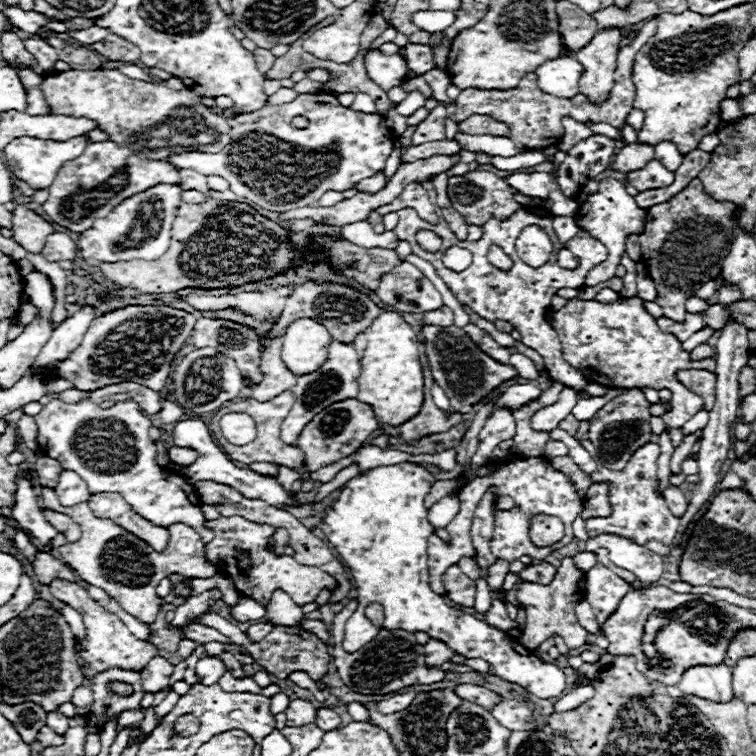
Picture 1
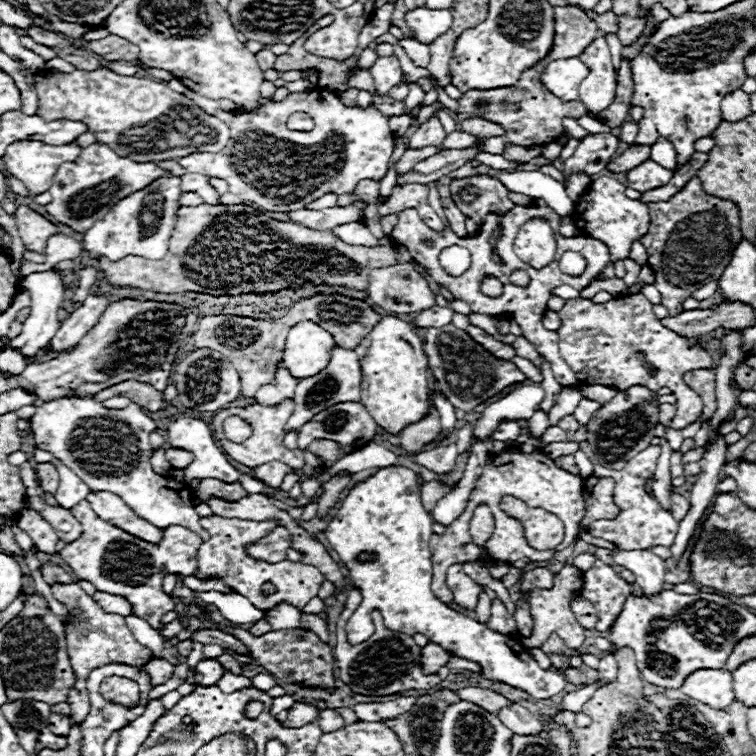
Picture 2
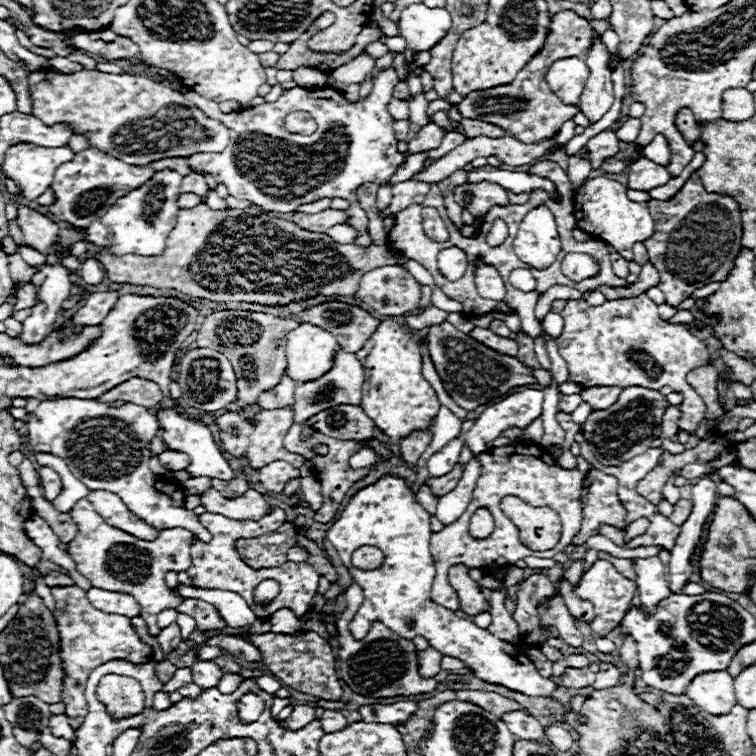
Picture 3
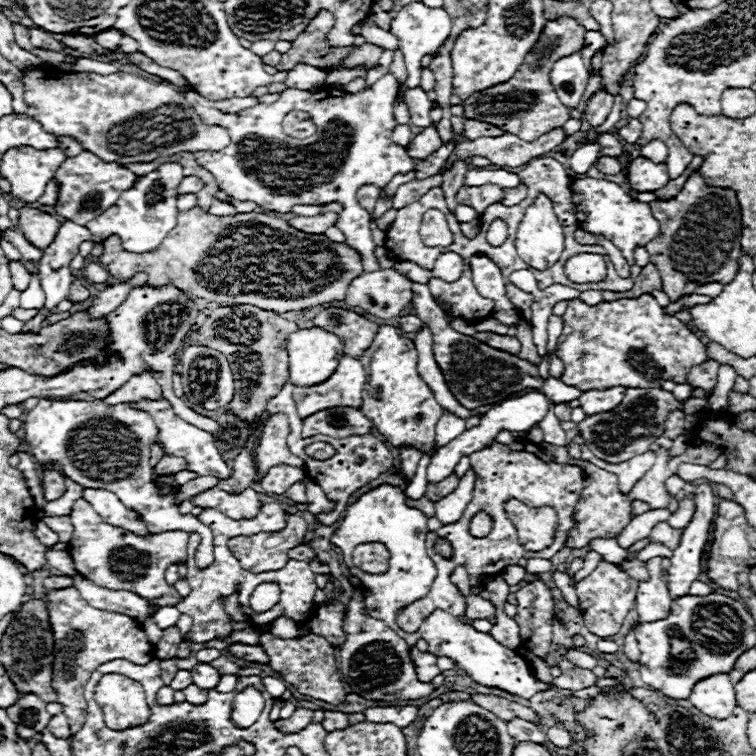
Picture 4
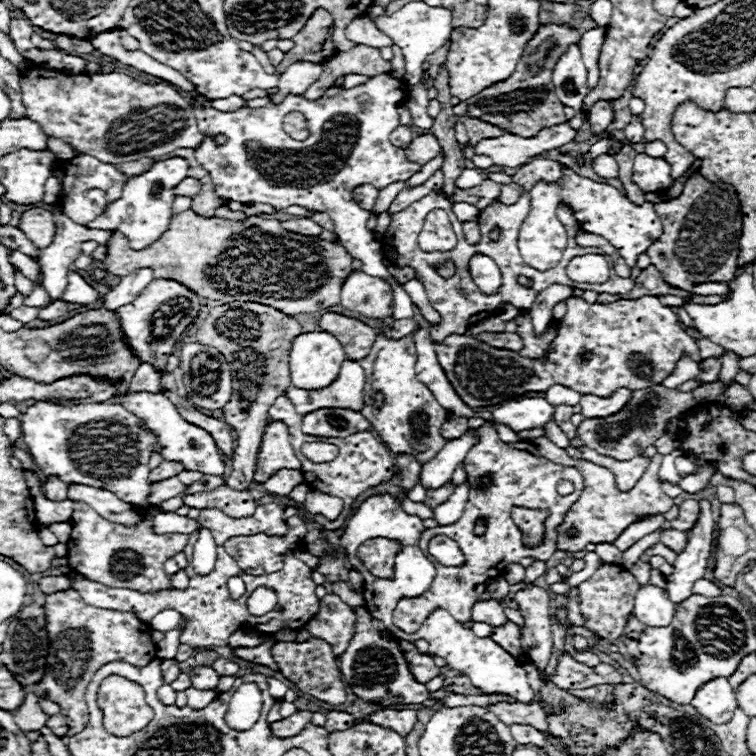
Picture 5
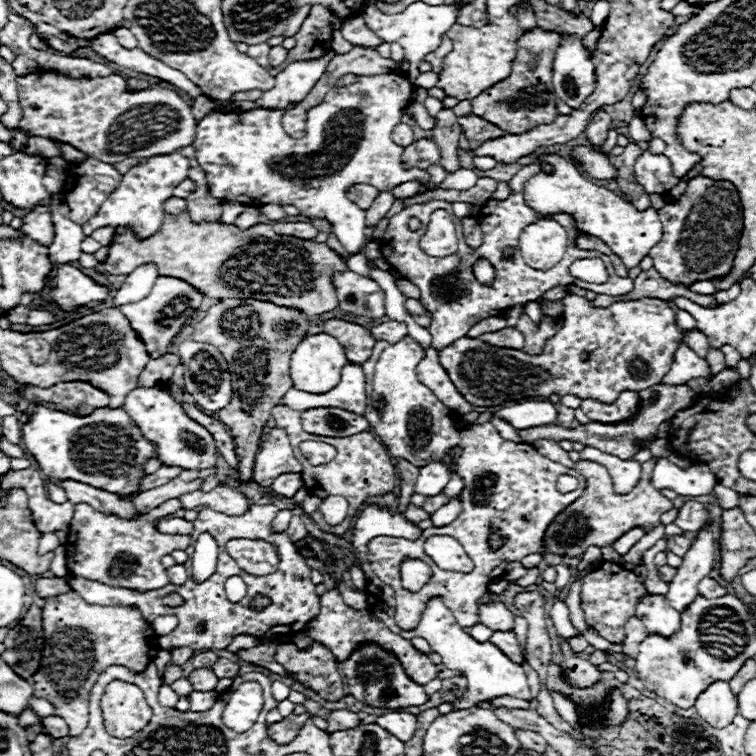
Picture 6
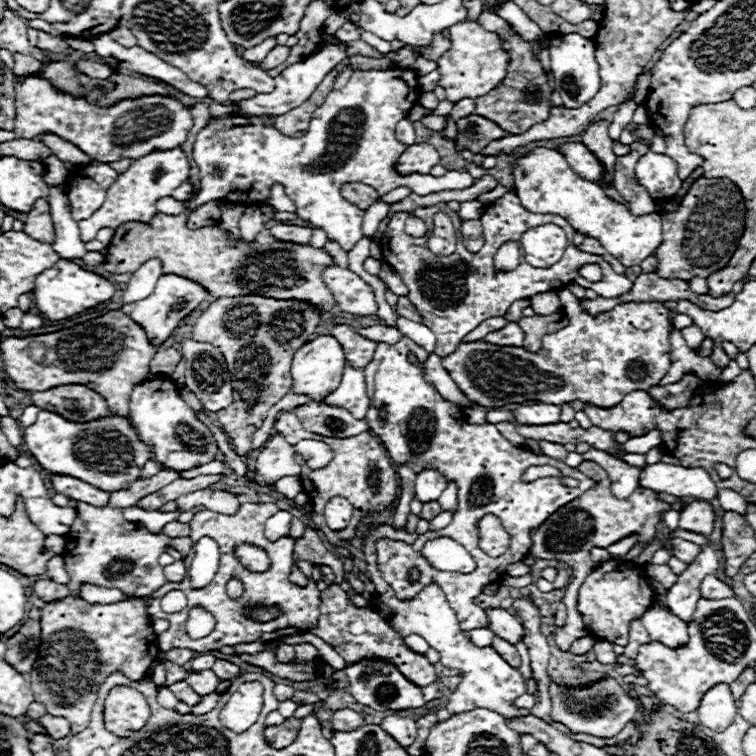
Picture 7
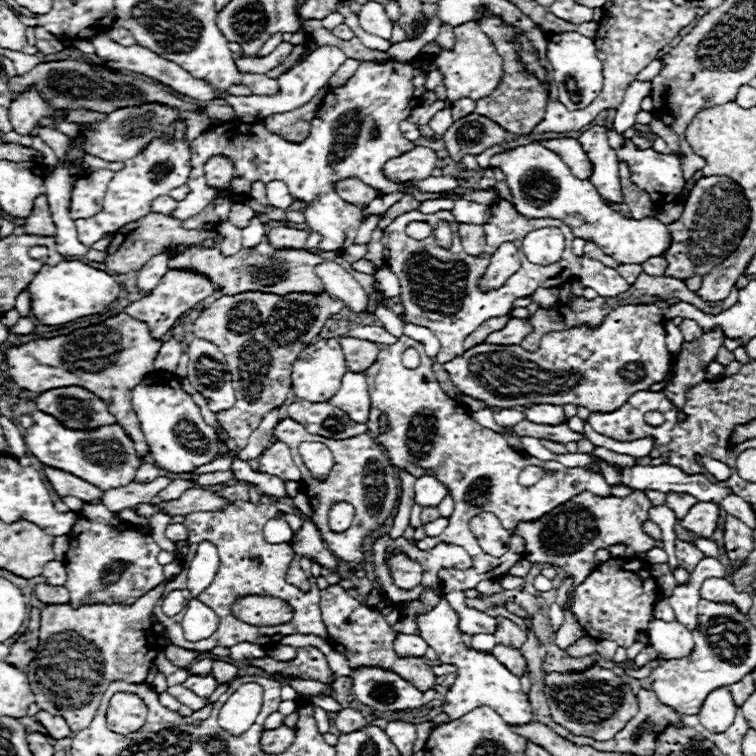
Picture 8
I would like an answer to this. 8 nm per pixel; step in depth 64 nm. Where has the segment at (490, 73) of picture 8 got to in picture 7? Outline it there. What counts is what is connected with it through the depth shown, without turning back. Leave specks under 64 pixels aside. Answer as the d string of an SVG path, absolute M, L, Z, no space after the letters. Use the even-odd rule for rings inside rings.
M454 24L450 28L452 46L438 58L438 72L440 72L440 86L446 90L446 98L450 102L458 102L462 98L480 98L496 88L508 68L508 54L500 48L498 36L494 32L486 32L480 24Z

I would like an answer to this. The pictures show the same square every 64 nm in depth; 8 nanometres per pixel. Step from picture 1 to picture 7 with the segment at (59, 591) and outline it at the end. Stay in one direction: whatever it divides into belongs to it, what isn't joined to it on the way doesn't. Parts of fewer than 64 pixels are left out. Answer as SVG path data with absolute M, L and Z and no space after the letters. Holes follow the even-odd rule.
M68 596L48 602L42 608L40 626L40 656L28 674L28 682L48 714L62 716L70 722L72 734L88 726L96 702L96 686L100 686L108 674L124 672L130 680L140 680L160 654L156 632L152 630L152 620L142 598L116 604L88 604L82 598Z

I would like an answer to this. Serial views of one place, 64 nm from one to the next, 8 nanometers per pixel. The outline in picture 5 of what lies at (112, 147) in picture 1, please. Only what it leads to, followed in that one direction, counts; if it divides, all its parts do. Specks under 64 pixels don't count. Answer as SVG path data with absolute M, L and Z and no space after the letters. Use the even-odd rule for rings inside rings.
M80 154L72 160L64 160L62 174L64 174L64 182L62 182L62 192L60 192L58 204L70 220L76 220L76 224L88 224L96 216L100 216L100 212L104 212L106 202L120 198L122 186L128 178L122 172L118 172L114 164L100 162L88 154Z

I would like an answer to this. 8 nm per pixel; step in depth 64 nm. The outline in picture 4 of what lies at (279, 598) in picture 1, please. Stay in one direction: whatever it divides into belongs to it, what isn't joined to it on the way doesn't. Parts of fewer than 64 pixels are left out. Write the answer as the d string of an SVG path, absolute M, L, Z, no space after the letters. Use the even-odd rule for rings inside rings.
M278 618L274 624L272 624L272 628L270 628L270 632L274 634L274 636L284 636L284 638L296 638L300 632L298 632L298 626L290 620L290 618Z

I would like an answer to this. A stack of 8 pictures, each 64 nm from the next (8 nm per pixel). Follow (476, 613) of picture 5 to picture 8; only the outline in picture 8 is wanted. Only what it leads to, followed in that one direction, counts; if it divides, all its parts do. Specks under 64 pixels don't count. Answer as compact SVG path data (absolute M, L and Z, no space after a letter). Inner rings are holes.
M496 618L500 624L498 624L498 630L496 630L496 642L498 644L504 644L504 646L512 646L512 648L520 648L524 642L526 642L526 634L510 620L506 618Z

